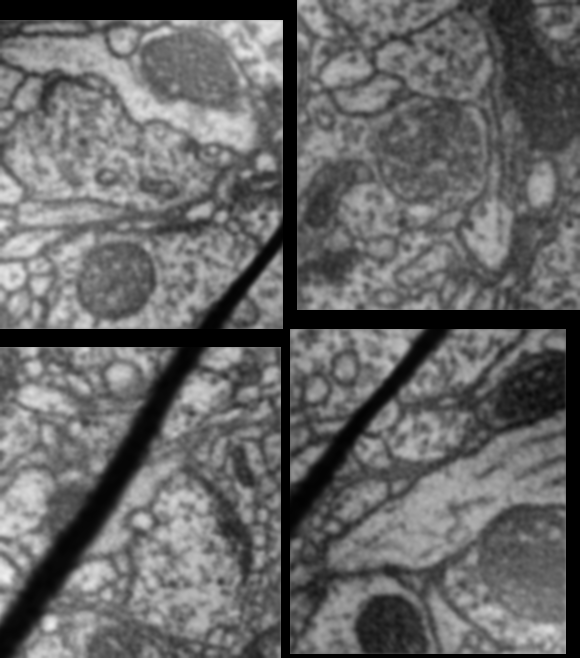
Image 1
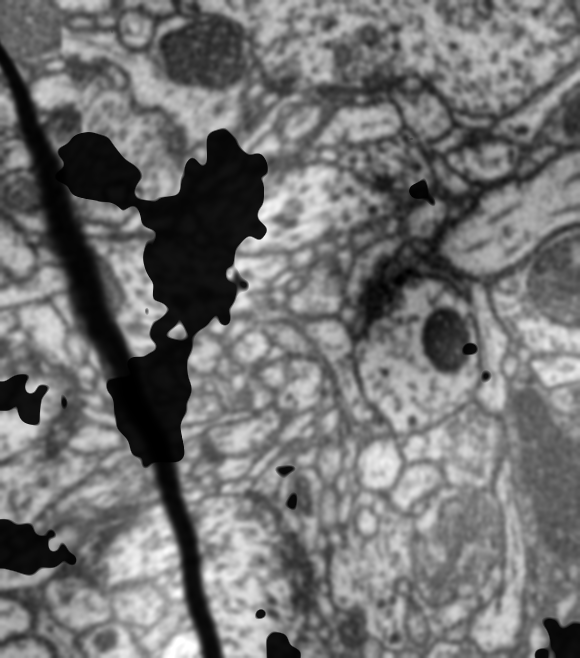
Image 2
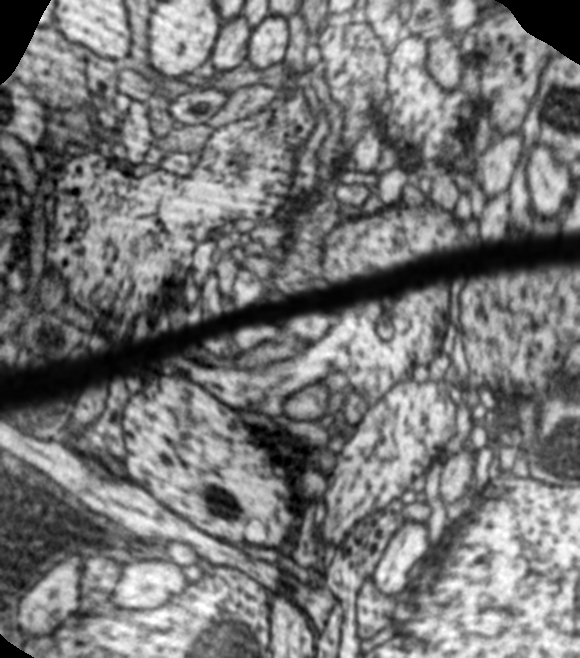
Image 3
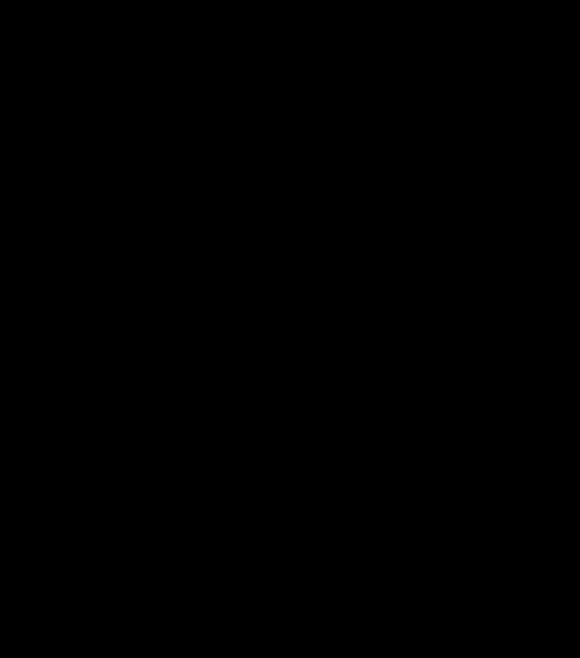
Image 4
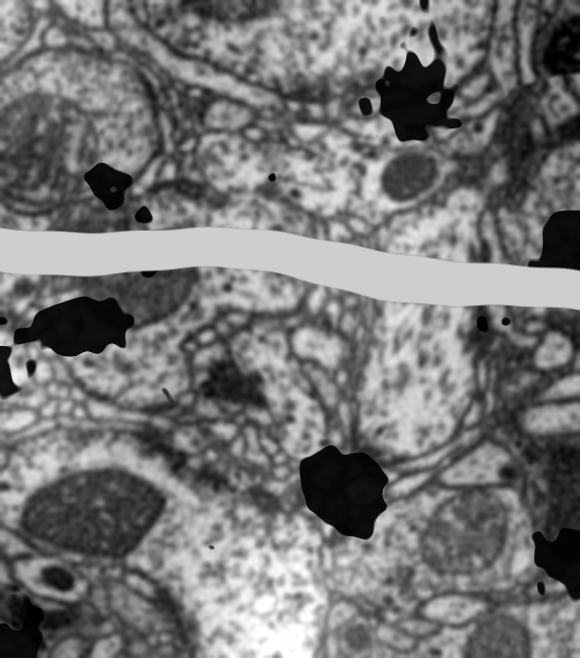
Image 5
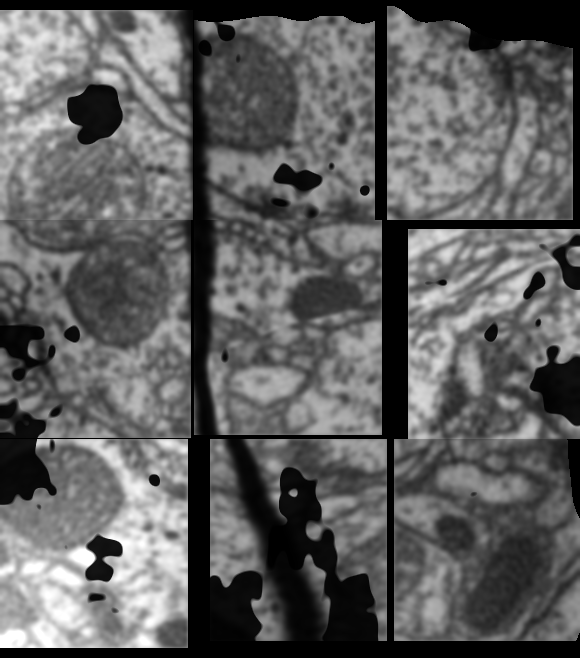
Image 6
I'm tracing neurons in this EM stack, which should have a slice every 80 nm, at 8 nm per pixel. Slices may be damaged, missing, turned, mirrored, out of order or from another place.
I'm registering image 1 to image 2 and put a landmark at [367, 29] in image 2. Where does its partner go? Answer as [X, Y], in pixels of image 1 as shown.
[339, 362]

